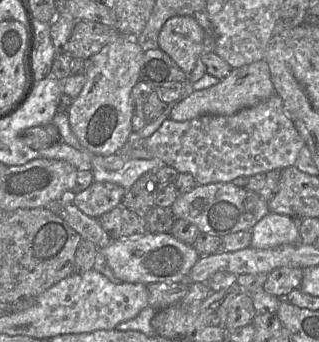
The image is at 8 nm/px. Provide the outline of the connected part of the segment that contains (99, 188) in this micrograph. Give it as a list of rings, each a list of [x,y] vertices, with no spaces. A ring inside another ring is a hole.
[[[93,181],[85,190],[67,198],[86,215],[98,218],[121,205],[125,193],[125,189],[115,183]]]

